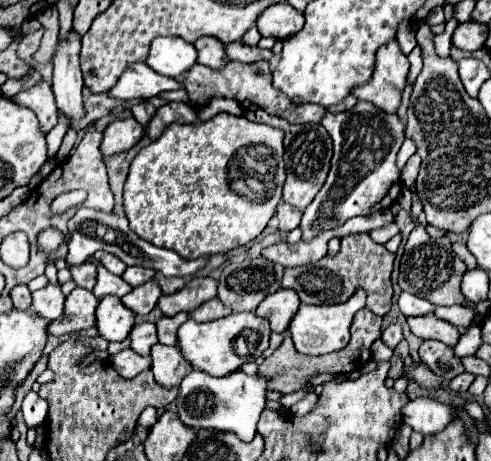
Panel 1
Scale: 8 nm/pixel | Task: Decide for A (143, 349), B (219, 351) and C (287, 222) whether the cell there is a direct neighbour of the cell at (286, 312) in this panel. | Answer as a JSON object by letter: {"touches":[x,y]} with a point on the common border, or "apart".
{"A":"apart","B":{"touches":[264,317]},"C":"apart"}

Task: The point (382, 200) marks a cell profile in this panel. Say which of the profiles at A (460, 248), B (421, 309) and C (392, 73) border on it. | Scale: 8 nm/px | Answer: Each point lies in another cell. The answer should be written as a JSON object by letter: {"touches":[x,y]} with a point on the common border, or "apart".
{"A":"apart","B":"apart","C":{"touches":[377,107]}}

